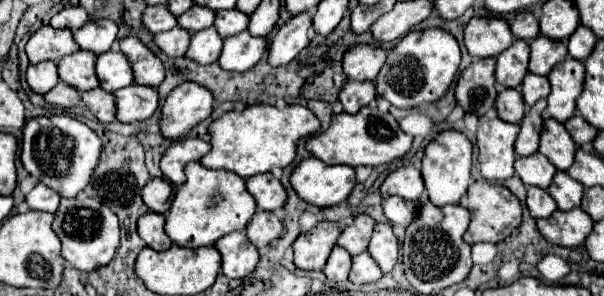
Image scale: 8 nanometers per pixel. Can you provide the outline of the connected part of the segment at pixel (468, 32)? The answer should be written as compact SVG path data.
M472 18L464 28L464 46L474 58L496 58L512 42L514 36L504 18Z

